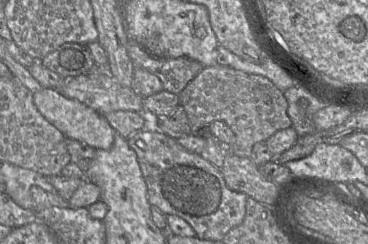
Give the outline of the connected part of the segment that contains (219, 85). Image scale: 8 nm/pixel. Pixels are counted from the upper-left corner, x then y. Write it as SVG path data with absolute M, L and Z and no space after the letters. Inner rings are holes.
M229 66L204 67L182 90L179 99L193 133L209 127L214 121L224 121L235 134L235 142L226 148L239 157L250 158L256 143L267 141L277 131L292 127L284 92L262 75L246 73Z

